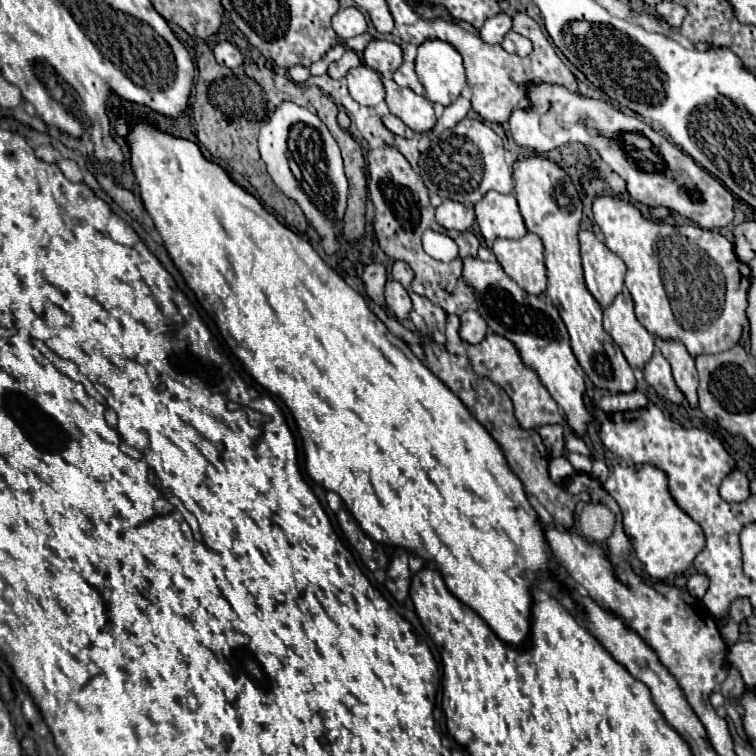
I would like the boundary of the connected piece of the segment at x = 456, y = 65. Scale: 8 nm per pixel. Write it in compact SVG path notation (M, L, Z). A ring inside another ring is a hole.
M438 38L424 40L418 46L416 74L426 90L426 98L450 106L466 86L464 62L458 50Z

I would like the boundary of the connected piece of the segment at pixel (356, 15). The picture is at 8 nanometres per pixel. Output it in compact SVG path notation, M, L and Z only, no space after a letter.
M340 8L332 18L332 28L336 30L336 34L342 40L348 40L348 38L354 38L358 34L364 34L368 26L366 26L366 18L360 10Z

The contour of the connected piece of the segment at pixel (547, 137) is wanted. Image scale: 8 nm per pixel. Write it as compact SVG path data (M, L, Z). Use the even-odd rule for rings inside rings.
M528 82L524 84L524 90L528 94L528 106L522 110L512 110L508 120L512 138L522 150L544 154L570 142L582 142L584 146L596 150L602 162L606 162L622 180L626 180L628 194L636 202L646 206L664 206L708 230L728 226L734 220L732 192L718 178L710 176L708 170L698 166L684 150L674 146L662 134L654 132L648 124L638 122L636 116L622 112L612 102L592 102L592 96L570 92L560 84ZM630 134L648 136L652 146L648 146L646 154L642 148L638 148L638 144L628 142ZM694 192L698 192L698 198L692 196Z

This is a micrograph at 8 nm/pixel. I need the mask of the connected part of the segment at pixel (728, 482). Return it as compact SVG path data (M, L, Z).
M732 470L720 486L720 496L726 502L744 502L750 496L750 482L746 478L746 474L742 474L740 470Z

